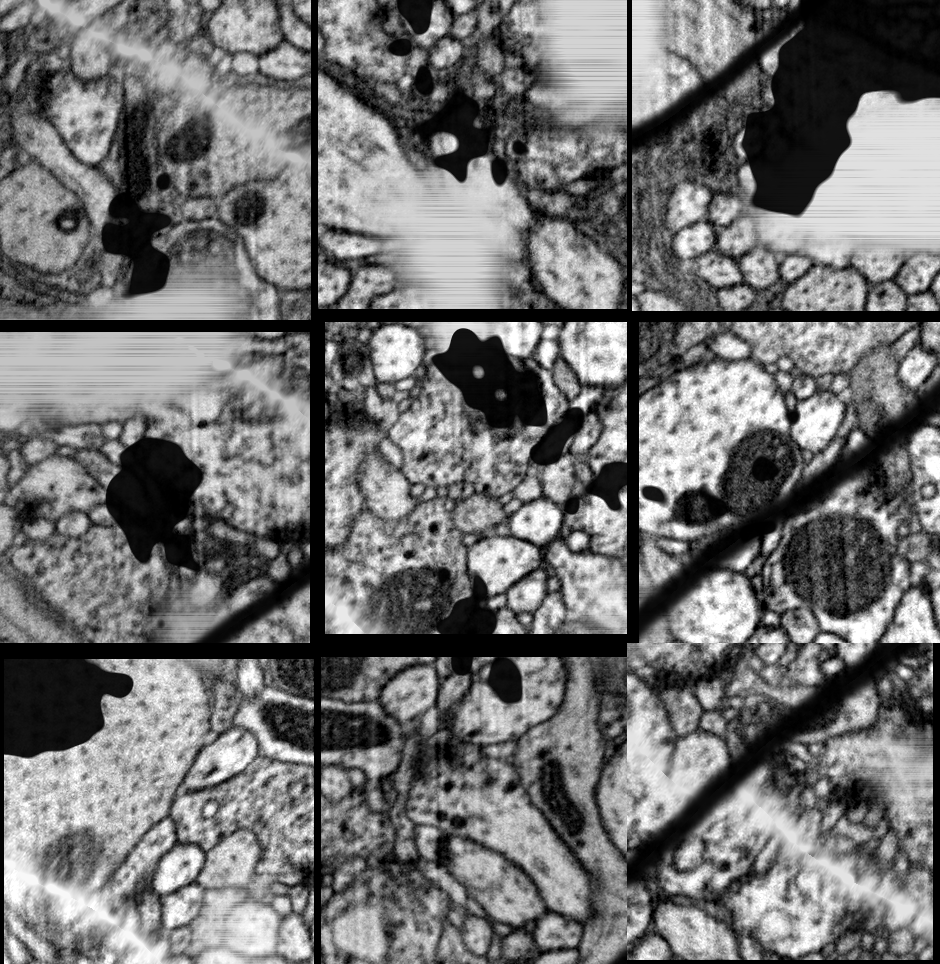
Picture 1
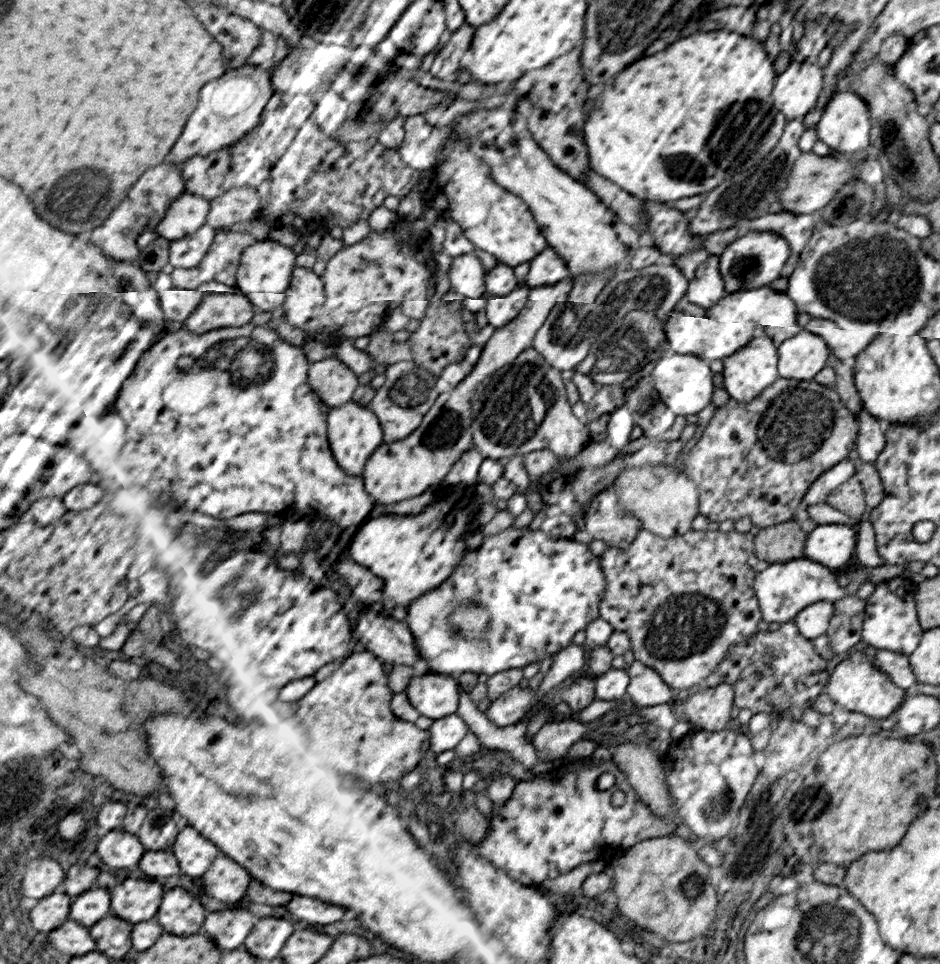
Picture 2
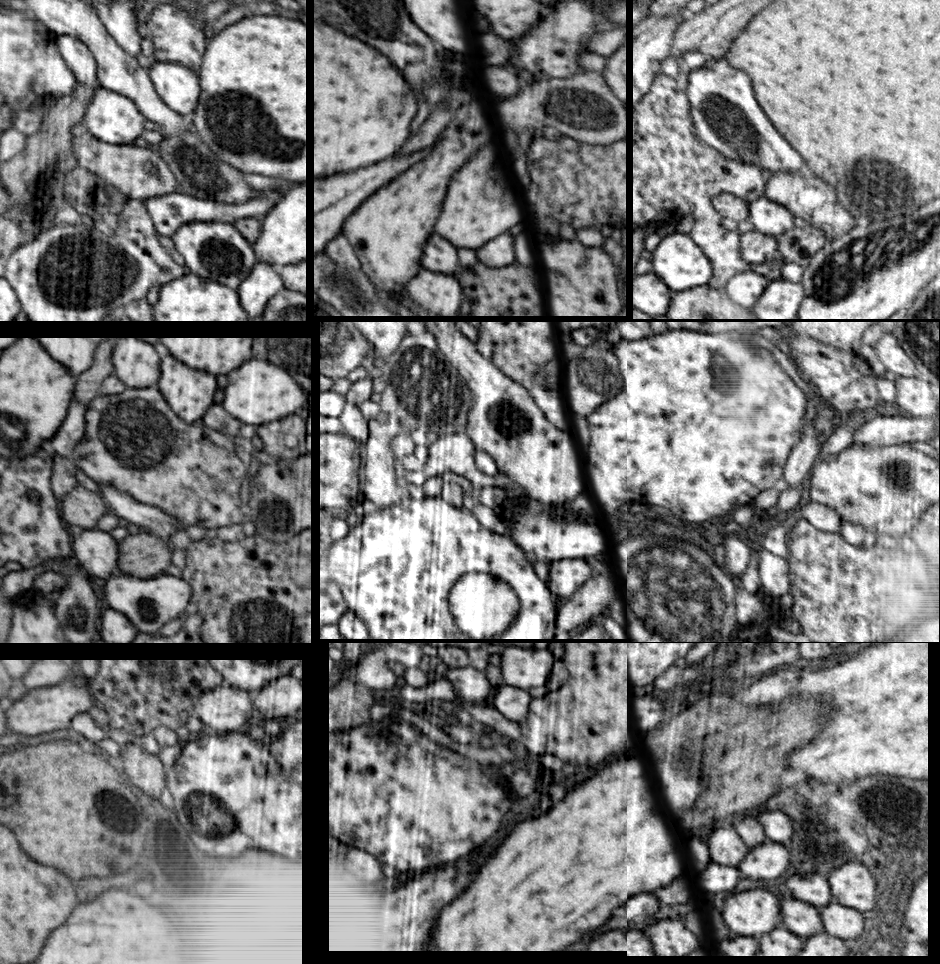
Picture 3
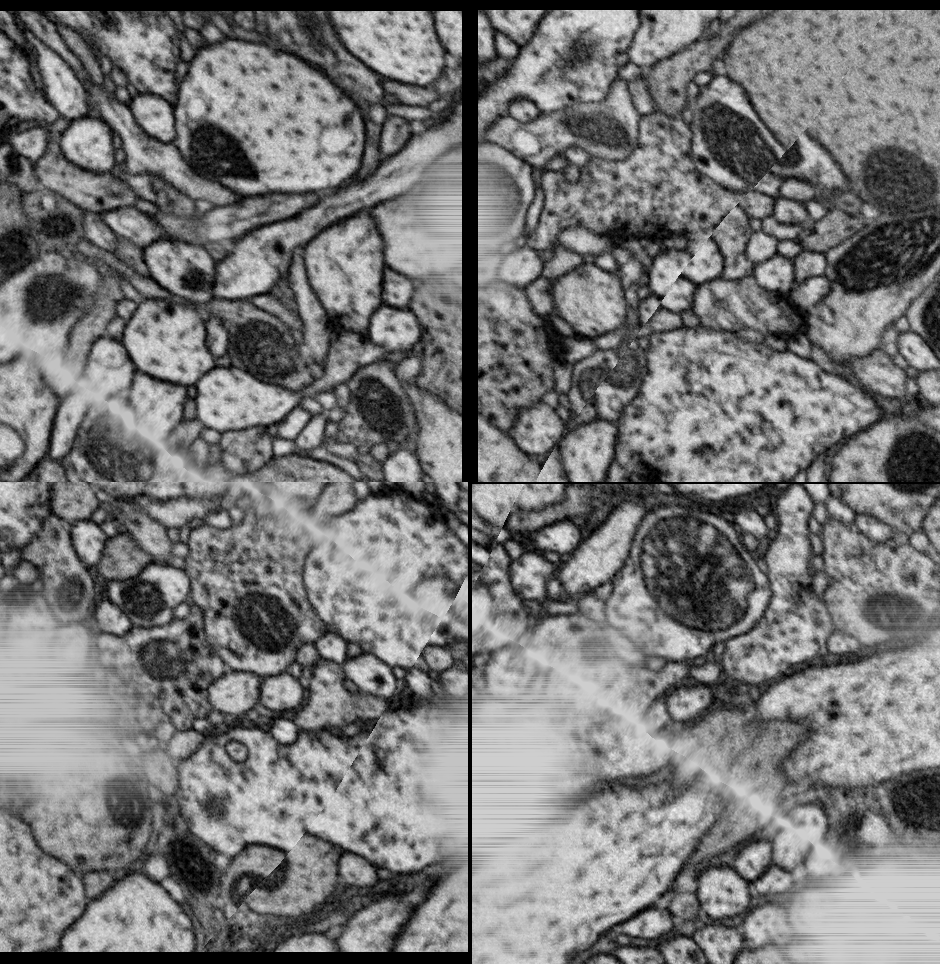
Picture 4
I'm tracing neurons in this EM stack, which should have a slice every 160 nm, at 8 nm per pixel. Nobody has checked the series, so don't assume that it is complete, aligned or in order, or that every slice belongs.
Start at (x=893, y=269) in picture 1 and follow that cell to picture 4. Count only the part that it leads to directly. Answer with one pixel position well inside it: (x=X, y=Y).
(x=721, y=945)

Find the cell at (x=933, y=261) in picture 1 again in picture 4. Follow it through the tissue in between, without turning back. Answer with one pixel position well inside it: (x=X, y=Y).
(x=685, y=960)

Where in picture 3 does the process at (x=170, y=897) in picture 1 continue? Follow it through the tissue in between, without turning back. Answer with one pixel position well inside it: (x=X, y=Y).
(x=757, y=248)

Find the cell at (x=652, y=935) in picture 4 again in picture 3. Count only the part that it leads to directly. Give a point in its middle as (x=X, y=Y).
(x=643, y=905)

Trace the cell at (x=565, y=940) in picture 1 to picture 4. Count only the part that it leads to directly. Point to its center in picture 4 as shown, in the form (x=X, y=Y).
(x=398, y=290)

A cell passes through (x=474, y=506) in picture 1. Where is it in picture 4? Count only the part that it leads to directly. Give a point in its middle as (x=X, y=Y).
(x=123, y=558)

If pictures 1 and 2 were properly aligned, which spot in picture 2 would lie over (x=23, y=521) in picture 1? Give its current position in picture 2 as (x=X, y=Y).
(x=1, y=497)

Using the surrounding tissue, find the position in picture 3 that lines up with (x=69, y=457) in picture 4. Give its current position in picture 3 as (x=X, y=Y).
(x=82, y=444)

